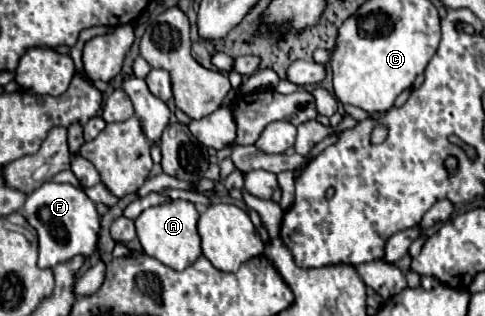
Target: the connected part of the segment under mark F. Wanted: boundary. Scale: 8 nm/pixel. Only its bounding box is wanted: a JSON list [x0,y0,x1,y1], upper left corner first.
[23,182,99,268]

